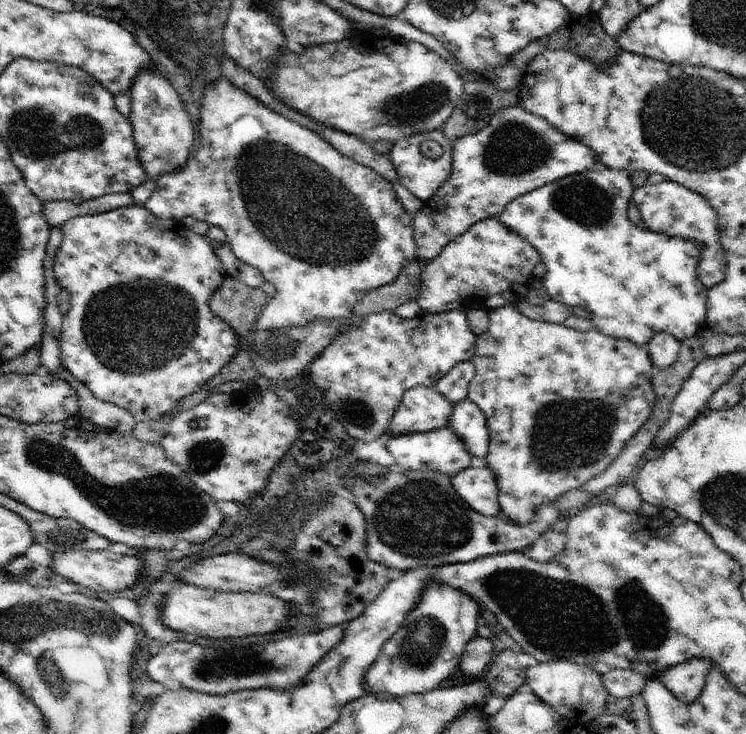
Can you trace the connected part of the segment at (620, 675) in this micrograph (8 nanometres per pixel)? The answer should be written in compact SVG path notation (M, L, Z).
M595 663L593 667L601 674L609 694L618 698L642 695L646 683L652 679L645 672L610 669L604 663Z

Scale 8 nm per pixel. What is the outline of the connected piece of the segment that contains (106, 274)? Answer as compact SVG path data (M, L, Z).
M136 204L100 214L72 217L61 229L63 241L53 262L53 273L58 284L68 290L71 298L71 308L64 315L60 335L61 361L73 377L82 382L98 400L124 408L136 423L157 421L167 412L176 409L180 400L200 390L206 381L216 376L237 355L240 342L235 330L209 307L209 298L227 274L206 235L196 234L181 221L161 219L144 205Z

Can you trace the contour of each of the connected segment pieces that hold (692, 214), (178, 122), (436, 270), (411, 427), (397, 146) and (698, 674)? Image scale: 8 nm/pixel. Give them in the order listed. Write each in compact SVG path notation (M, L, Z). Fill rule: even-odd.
M666 180L655 185L646 183L635 189L631 201L639 208L640 216L650 231L703 245L703 255L700 255L696 268L698 278L707 289L724 280L727 260L720 242L719 217L700 193L687 189L682 183Z
M157 68L143 69L132 83L130 90L130 124L138 156L143 169L155 183L165 174L181 169L190 158L195 124L180 102L176 89L163 77Z
M498 216L475 222L449 242L421 272L417 303L422 312L438 314L456 309L504 308L527 298L534 279L532 270L541 261L539 252L519 234L500 222Z
M415 386L404 393L386 434L395 437L446 428L452 411L453 404L435 387Z
M436 129L429 133L418 133L413 137L400 139L394 144L388 157L397 170L399 183L404 188L407 188L416 198L419 198L421 201L427 201L448 180L453 163L452 151L451 142L444 136L442 129ZM424 141L434 141L442 146L443 153L438 160L429 159L420 152L420 144Z
M694 657L670 667L658 680L685 705L694 702L702 692L715 662L710 659Z

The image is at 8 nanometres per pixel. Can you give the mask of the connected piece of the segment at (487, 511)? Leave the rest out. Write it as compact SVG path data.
M487 466L468 467L451 477L451 483L456 494L468 503L470 508L487 517L496 517L500 512L495 472Z

